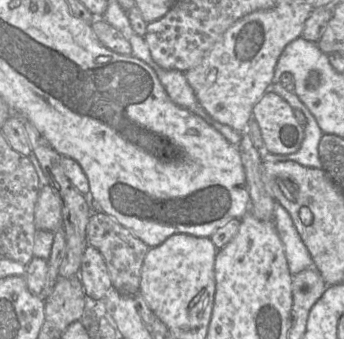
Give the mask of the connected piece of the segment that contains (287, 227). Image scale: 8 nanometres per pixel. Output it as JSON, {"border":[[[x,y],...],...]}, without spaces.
{"border":[[[276,201],[274,204],[274,224],[283,244],[291,275],[294,276],[300,271],[312,267],[312,257],[297,232],[289,213]]]}

